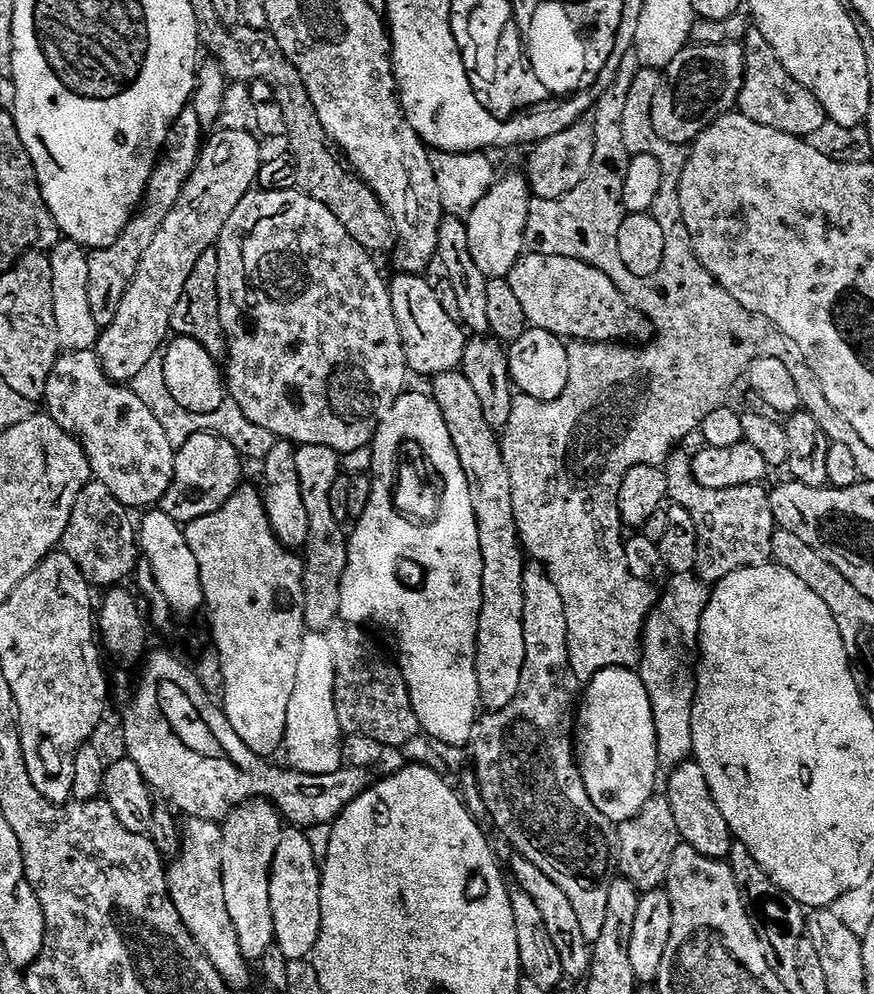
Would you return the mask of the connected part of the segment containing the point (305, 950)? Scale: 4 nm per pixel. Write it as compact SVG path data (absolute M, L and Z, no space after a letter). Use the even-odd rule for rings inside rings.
M304 830L285 831L272 863L275 939L288 962L307 961L318 948L318 868L316 872L316 848L307 834Z

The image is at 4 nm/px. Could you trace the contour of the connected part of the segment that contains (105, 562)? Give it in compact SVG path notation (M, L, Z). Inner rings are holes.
M96 479L89 481L78 496L60 548L74 559L93 587L121 585L137 571L140 545L136 522L133 522L131 516L128 507L115 498L106 484Z

